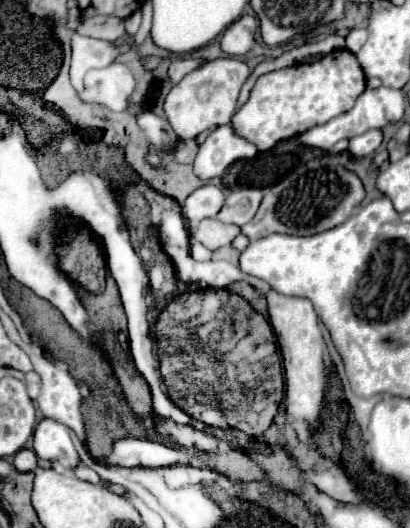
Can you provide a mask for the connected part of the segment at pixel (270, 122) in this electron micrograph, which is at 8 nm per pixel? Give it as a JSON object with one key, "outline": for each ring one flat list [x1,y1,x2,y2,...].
{"outline":[[347,49,333,51,319,61,299,63,261,75,251,89,247,103,233,115,231,123,239,135,253,141,259,151,271,149,275,143,301,135,315,125,323,125,333,117,353,109,355,99,365,89,365,75]]}

